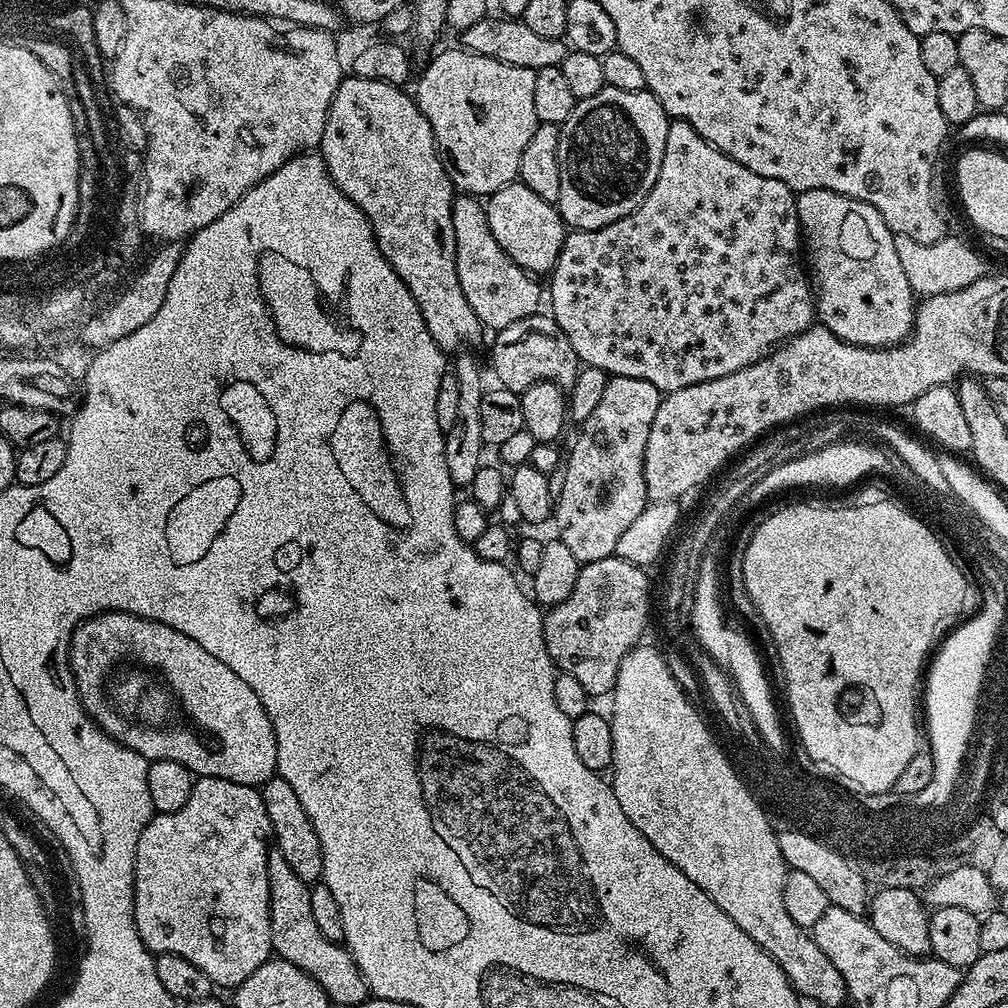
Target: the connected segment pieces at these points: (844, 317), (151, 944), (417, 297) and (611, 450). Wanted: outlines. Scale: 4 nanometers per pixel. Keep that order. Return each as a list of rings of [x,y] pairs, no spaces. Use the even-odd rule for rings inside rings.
[[[821,188],[799,193],[796,198],[796,209],[798,210],[798,218],[800,219],[802,240],[806,245],[806,260],[810,265],[810,280],[814,285],[814,303],[819,323],[823,327],[829,328],[838,338],[842,338],[846,342],[857,344],[863,348],[890,348],[904,343],[912,330],[917,301],[914,299],[910,282],[906,278],[906,270],[902,270],[902,262],[898,262],[898,250],[894,250],[896,236],[886,226],[882,214],[878,214],[878,210],[874,210],[874,206],[870,206],[858,198],[850,198],[846,194],[838,194],[834,190],[822,190]]]
[[[201,776],[195,781],[190,790],[190,798],[182,806],[182,810],[161,812],[153,815],[148,825],[142,830],[136,847],[136,885],[134,890],[134,922],[142,942],[153,954],[178,954],[178,958],[186,958],[186,962],[194,962],[206,978],[212,980],[217,989],[234,990],[258,966],[262,966],[273,955],[272,935],[270,934],[270,874],[266,874],[268,865],[268,849],[273,839],[270,826],[270,814],[266,814],[266,802],[262,802],[260,788],[242,786],[238,782],[230,782],[226,778]]]
[[[349,75],[341,80],[328,111],[326,130],[322,130],[318,155],[338,190],[342,190],[342,194],[350,198],[362,214],[366,214],[374,230],[378,250],[386,262],[390,262],[398,278],[402,278],[414,302],[418,302],[418,310],[422,310],[422,322],[426,322],[426,330],[430,330],[430,338],[434,338],[445,354],[452,354],[465,346],[472,346],[468,344],[478,343],[482,325],[470,302],[466,302],[466,294],[462,294],[462,286],[456,277],[452,180],[436,151],[430,122],[415,99],[404,91],[403,87],[361,76]]]
[[[611,377],[606,386],[606,391],[602,393],[602,399],[598,402],[598,407],[594,409],[594,414],[590,414],[590,418],[586,418],[579,429],[579,432],[581,431],[580,437],[573,442],[572,453],[569,456],[567,453],[566,466],[568,462],[568,469],[564,472],[564,481],[561,482],[560,488],[558,484],[558,495],[554,500],[554,521],[556,520],[556,528],[560,531],[557,532],[559,540],[570,549],[570,554],[574,554],[574,558],[580,561],[581,565],[613,555],[618,546],[618,538],[622,538],[622,533],[630,527],[630,522],[634,522],[634,518],[638,518],[638,514],[642,514],[642,510],[648,507],[650,503],[646,490],[646,478],[644,477],[644,455],[650,438],[650,426],[654,422],[654,414],[658,410],[661,399],[662,393],[654,386],[650,386],[650,382],[642,382],[642,378]]]

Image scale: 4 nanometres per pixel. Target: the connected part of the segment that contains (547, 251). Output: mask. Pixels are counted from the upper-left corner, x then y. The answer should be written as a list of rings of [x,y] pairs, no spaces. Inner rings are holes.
[[[513,182],[487,197],[486,211],[490,234],[498,238],[498,246],[502,246],[502,250],[506,250],[518,266],[533,274],[551,273],[558,262],[566,235],[566,225],[556,205],[546,202],[546,198],[538,198],[530,186]]]

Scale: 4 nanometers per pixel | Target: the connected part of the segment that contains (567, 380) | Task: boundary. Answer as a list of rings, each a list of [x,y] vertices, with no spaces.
[[[537,314],[527,316],[510,326],[499,329],[495,333],[496,341],[492,344],[492,372],[497,376],[499,387],[509,388],[512,392],[525,392],[530,386],[534,386],[543,380],[554,382],[558,387],[568,390],[576,381],[580,373],[581,362],[574,354],[574,346],[570,346],[570,338],[562,334],[558,322],[553,320],[551,315]]]

